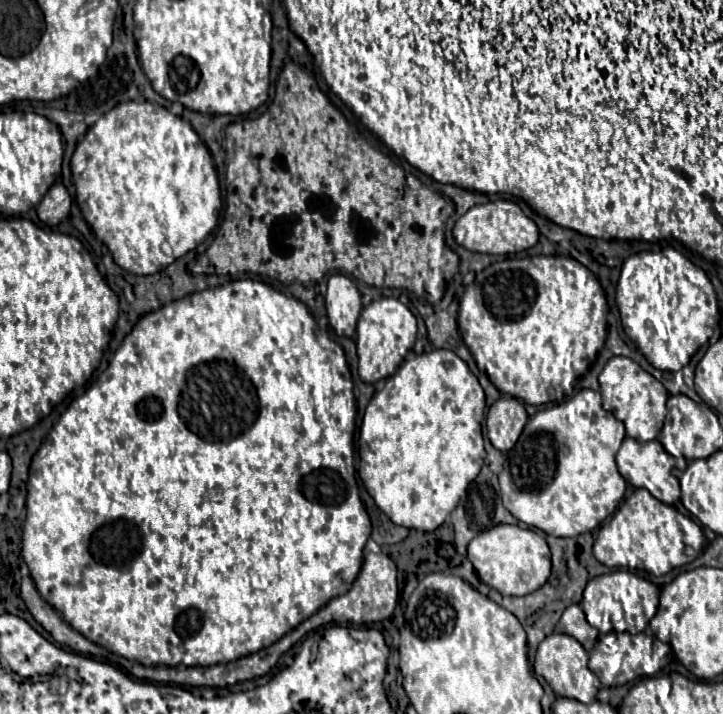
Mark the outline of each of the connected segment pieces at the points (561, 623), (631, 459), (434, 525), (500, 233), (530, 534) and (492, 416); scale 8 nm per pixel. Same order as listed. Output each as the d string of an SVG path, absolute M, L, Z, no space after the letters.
M570 605L562 613L558 621L558 631L568 633L570 637L576 637L580 641L580 645L584 645L584 649L588 649L588 651L598 640L598 631L586 621L586 615L580 609L580 605Z
M626 437L622 441L618 455L616 455L616 463L618 463L620 475L626 481L630 481L634 487L648 489L650 495L654 495L658 501L662 501L666 505L678 503L678 499L680 499L680 473L686 469L686 463L684 461L680 463L670 453L664 453L664 447L656 439L640 443L632 437Z
M434 349L430 353L422 353L416 355L414 359L408 359L400 365L400 369L386 379L386 385L382 391L378 391L372 401L366 407L364 413L364 421L360 427L360 437L358 445L358 455L360 458L358 475L364 483L364 487L368 489L370 497L376 501L376 505L384 511L384 515L394 523L394 525L402 525L408 529L418 529L418 531L434 531L438 529L444 519L452 513L452 509L458 505L466 497L468 485L478 477L480 467L484 463L484 439L482 439L482 419L484 419L484 389L480 387L478 379L474 377L474 373L468 369L468 365L452 351L448 349Z
M490 201L484 205L474 205L468 209L454 225L454 239L458 245L476 253L492 253L492 255L509 255L526 251L534 247L540 239L538 227L532 219L528 219L522 209L512 201Z
M496 525L474 537L468 545L468 559L478 577L502 595L528 595L544 585L550 575L550 549L546 539L532 529L518 525Z
M500 397L490 407L488 417L486 417L490 443L502 453L510 451L514 447L514 443L518 441L526 421L528 421L528 415L526 415L520 399Z

